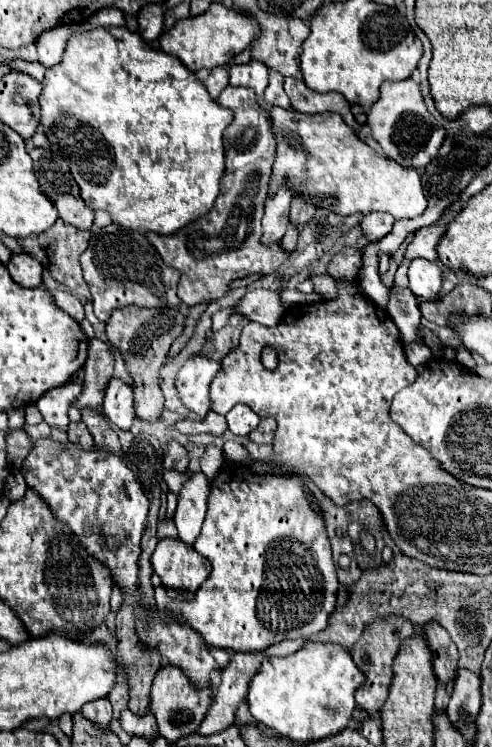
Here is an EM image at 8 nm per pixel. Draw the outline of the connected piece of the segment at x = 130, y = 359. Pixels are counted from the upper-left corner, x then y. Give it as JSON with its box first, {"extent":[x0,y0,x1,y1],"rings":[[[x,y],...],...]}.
{"extent":[106,305,186,421],"rings":[[[130,305],[114,309],[112,317],[106,323],[108,343],[124,357],[126,371],[132,377],[136,415],[144,421],[156,421],[164,409],[164,397],[158,385],[158,371],[164,365],[172,341],[184,333],[184,327],[186,327],[186,315],[178,307],[146,309]]]}

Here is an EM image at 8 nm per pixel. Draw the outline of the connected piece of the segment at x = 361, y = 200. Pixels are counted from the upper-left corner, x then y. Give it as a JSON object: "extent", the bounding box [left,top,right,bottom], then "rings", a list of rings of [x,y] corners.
{"extent":[268,107,428,219],"rings":[[[270,107],[270,121],[276,137],[276,155],[268,197],[274,197],[278,189],[288,187],[316,207],[326,209],[328,205],[340,217],[380,211],[390,213],[394,219],[404,219],[424,213],[428,203],[422,185],[418,183],[418,173],[402,169],[402,165],[388,157],[376,155],[376,151],[360,141],[354,129],[350,129],[336,113],[304,115],[294,109]]]}

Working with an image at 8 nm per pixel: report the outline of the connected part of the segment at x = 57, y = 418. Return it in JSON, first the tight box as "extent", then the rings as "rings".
{"extent":[36,371,84,429],"rings":[[[78,371],[66,385],[60,385],[58,389],[50,389],[48,393],[44,393],[36,401],[36,407],[40,409],[44,421],[50,427],[66,429],[68,423],[70,423],[70,419],[68,419],[68,407],[82,393],[82,389],[84,389],[84,373]]]}

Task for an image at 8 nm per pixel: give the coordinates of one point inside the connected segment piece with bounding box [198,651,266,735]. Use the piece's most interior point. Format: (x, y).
(235, 676)

